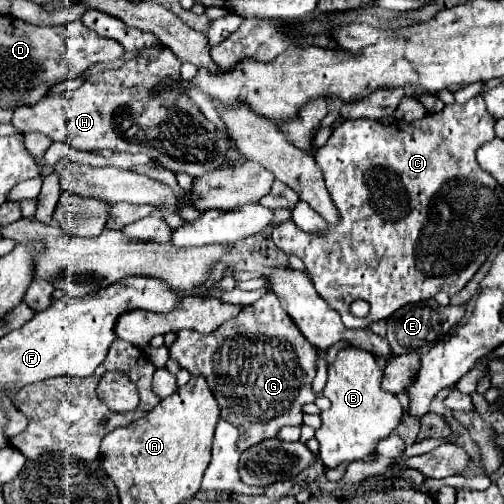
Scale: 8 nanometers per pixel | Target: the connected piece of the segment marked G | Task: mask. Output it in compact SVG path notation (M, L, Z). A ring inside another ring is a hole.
M271 290L263 294L255 304L243 306L233 320L221 324L211 334L181 330L177 334L177 340L169 346L169 356L189 374L203 376L207 380L221 408L221 416L239 428L237 448L241 452L265 438L275 438L283 426L303 424L301 408L317 398L311 390L317 364L317 350L307 342L307 338L301 334L293 318L283 310L281 302Z

